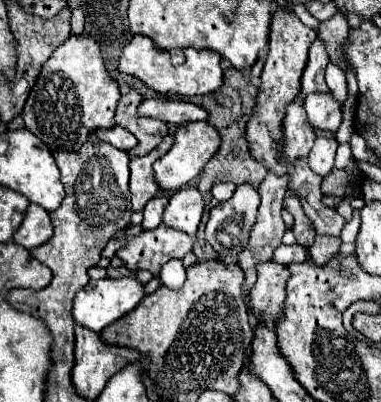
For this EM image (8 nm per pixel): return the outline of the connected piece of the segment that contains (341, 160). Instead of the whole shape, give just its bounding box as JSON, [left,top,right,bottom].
[334,145,352,169]

